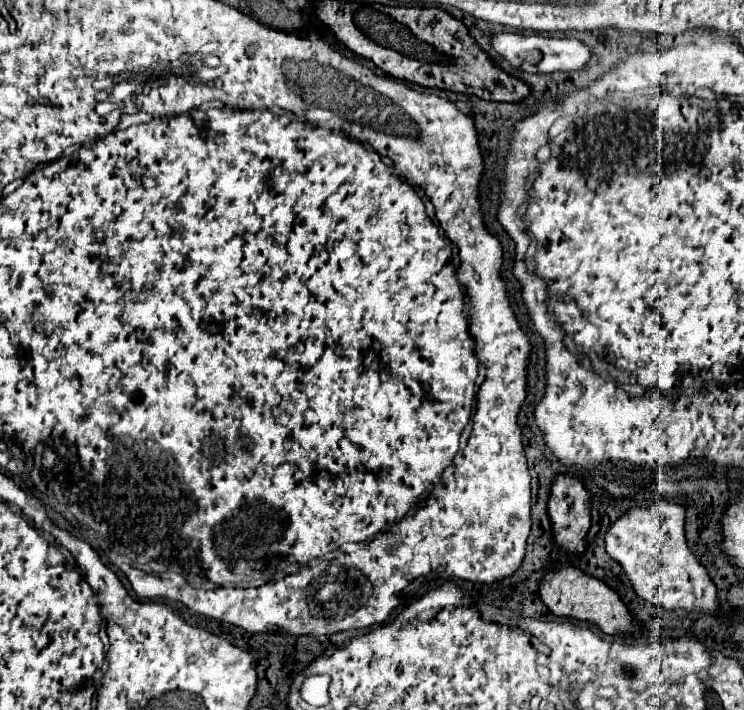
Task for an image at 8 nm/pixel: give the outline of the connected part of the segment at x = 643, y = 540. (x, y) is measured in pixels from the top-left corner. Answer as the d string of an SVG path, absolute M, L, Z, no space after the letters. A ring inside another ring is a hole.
M659 502L649 508L633 508L623 514L607 532L605 544L613 560L627 572L639 598L663 608L715 610L717 588L707 570L691 554L683 532L685 510L679 504Z

